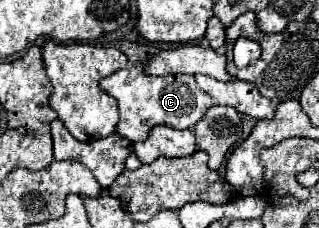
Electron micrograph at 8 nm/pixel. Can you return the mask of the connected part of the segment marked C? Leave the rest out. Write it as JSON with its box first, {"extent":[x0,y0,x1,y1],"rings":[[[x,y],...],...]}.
{"extent":[101,64,213,142],"rings":[[[141,64],[129,66],[107,76],[101,82],[101,88],[117,100],[119,106],[119,124],[117,134],[123,134],[131,142],[145,140],[153,126],[165,124],[177,130],[193,130],[195,124],[205,116],[213,106],[209,94],[197,88],[195,76],[187,74],[169,74],[169,76],[151,76],[143,72]]]}

